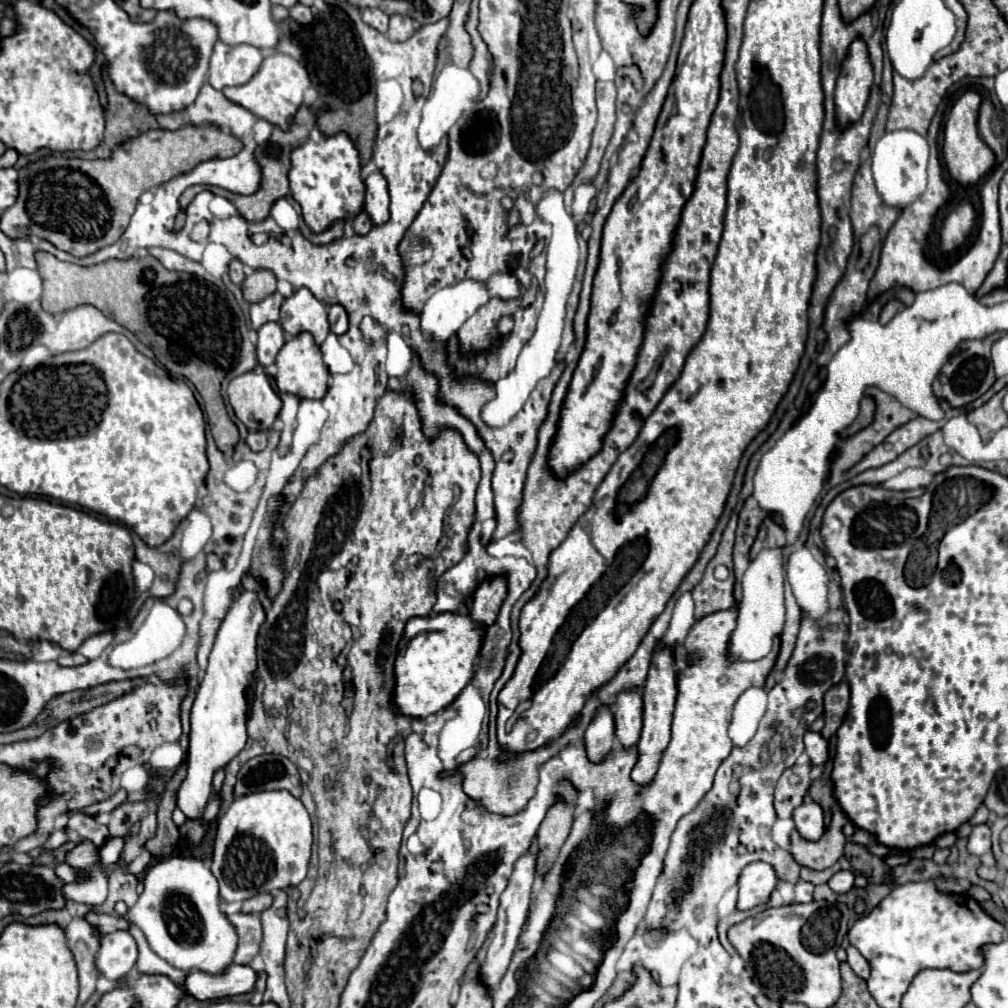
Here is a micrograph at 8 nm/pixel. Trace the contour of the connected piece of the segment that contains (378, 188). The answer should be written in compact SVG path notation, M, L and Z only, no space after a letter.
M373 172L365 178L367 198L365 198L365 214L371 218L375 226L381 226L389 220L389 190L381 172Z

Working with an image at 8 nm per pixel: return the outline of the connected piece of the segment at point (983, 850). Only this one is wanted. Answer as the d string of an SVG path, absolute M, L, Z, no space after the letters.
M979 824L973 828L973 832L969 834L967 850L975 856L991 854L991 828L987 824Z

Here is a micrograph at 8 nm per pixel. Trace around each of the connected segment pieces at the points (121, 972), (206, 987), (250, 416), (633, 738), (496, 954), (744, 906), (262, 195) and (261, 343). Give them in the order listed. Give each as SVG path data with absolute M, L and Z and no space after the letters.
M117 930L101 936L99 952L95 958L95 968L101 976L111 982L119 982L135 966L137 944L133 936L125 930Z
M229 964L221 974L191 972L185 990L197 1000L217 1000L223 996L235 996L251 992L255 986L255 970L251 966Z
M261 370L235 376L227 394L235 416L249 430L267 430L281 410L281 400Z
M637 688L619 692L615 706L615 732L619 738L619 744L629 748L639 742L641 728L643 728L643 694Z
M527 850L513 866L513 874L509 878L509 884L505 892L501 894L501 904L499 904L499 914L497 914L497 924L493 930L493 938L489 942L489 950L485 956L485 976L489 976L489 984L499 984L501 976L507 972L507 966L511 962L511 956L517 948L517 940L521 934L521 928L527 920L529 914L529 904L531 904L531 888L537 876L537 854L533 850Z
M753 862L739 876L739 910L749 910L757 904L767 904L779 878L771 864Z
M263 176L261 184L259 184L259 190L251 196L233 194L229 190L219 190L219 188L211 188L211 192L231 200L245 220L261 222L269 216L269 208L273 206L273 200L289 194L289 186L265 186L265 176Z
M277 322L263 324L259 328L259 340L257 340L257 362L261 366L269 366L275 362L277 352L285 344L285 332Z

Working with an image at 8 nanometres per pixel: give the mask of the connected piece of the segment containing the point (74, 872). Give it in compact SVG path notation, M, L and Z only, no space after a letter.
M67 862L57 864L57 866L55 866L55 872L57 872L57 876L59 876L61 880L65 880L67 884L73 884L73 882L77 880L77 876L79 876L79 868L73 868L73 866L67 864Z

